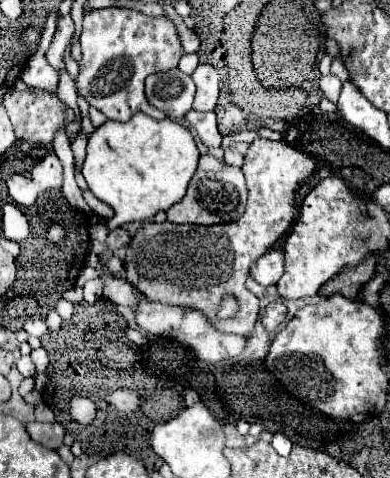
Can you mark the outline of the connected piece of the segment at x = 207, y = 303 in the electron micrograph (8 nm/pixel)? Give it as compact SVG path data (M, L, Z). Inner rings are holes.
M256 138L246 152L242 170L250 192L246 210L238 220L214 226L146 222L132 236L124 266L126 280L148 300L198 310L216 330L244 336L254 330L260 314L258 298L244 286L248 268L292 226L296 216L296 192L300 184L316 172L316 160L286 142ZM224 294L234 294L240 300L240 310L230 318L230 324L216 318Z

